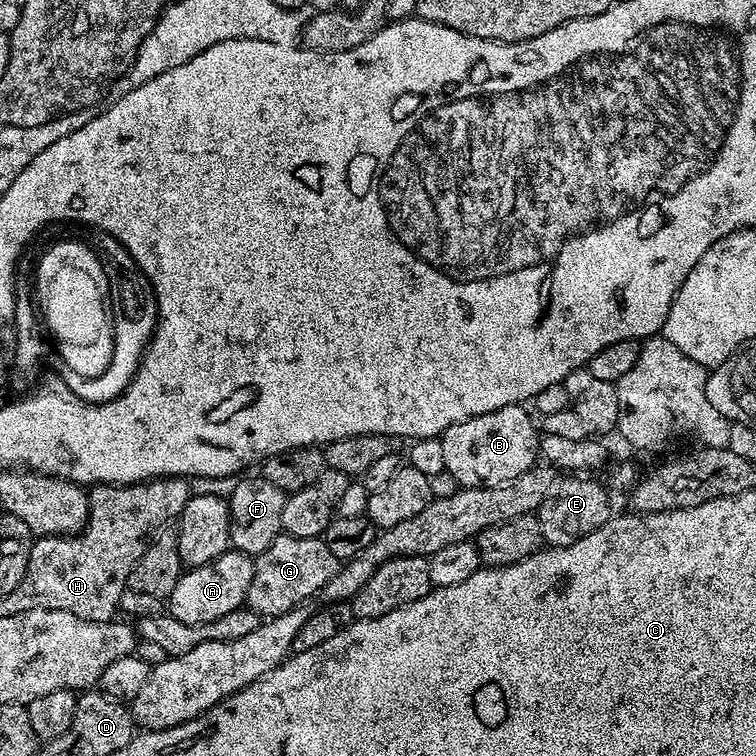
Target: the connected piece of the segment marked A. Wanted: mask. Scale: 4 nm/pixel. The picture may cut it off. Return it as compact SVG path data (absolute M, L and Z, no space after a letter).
M235 550L224 552L218 558L197 568L187 569L181 574L178 578L178 586L174 586L174 590L168 595L167 611L174 618L178 618L178 622L187 624L214 622L247 601L250 578L253 574L253 557Z

